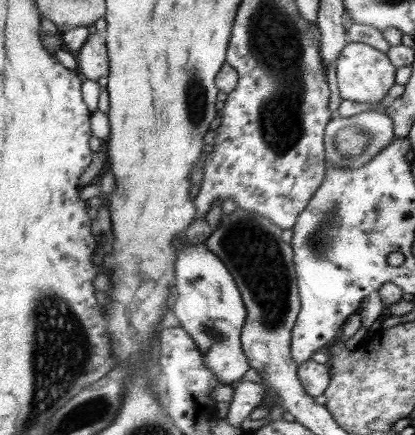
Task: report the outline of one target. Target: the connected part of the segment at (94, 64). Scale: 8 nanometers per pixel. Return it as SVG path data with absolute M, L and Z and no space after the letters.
M90 33L82 48L78 51L78 72L84 74L84 78L97 81L102 76L107 77L109 73L109 58L105 38L98 33Z

